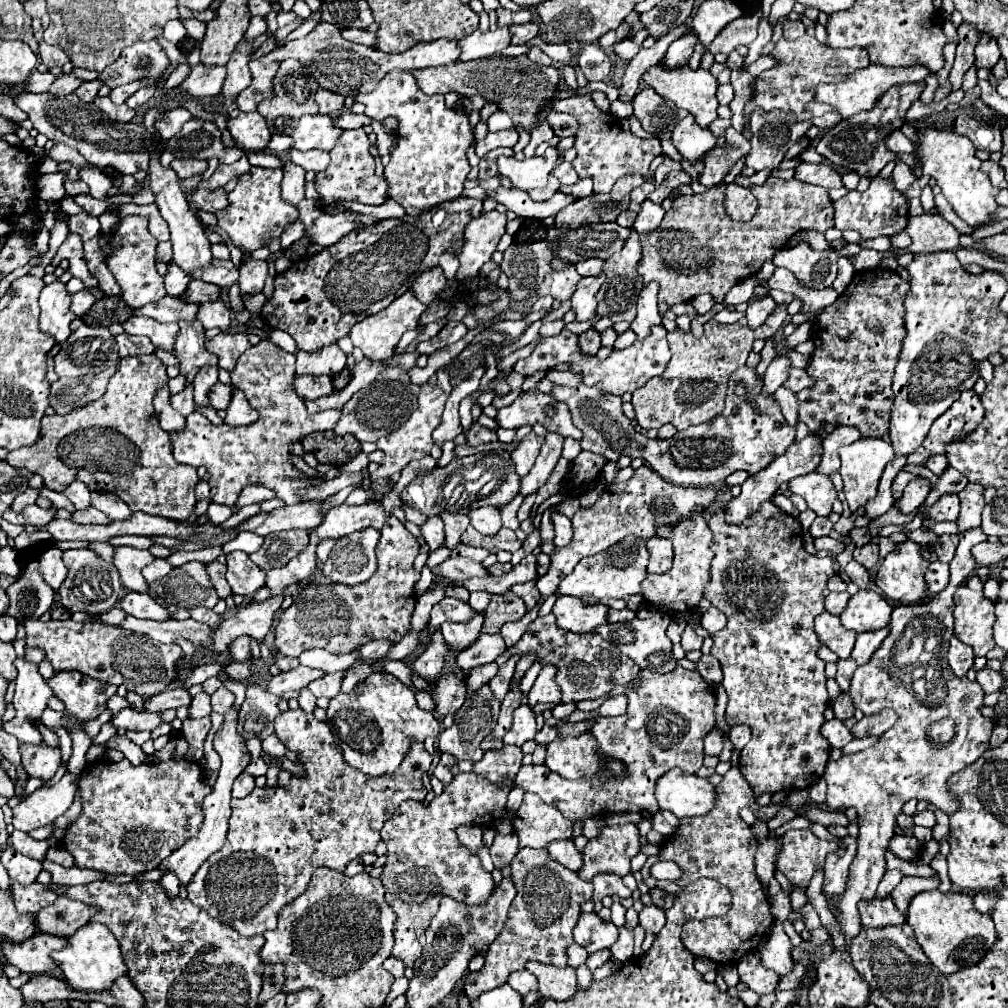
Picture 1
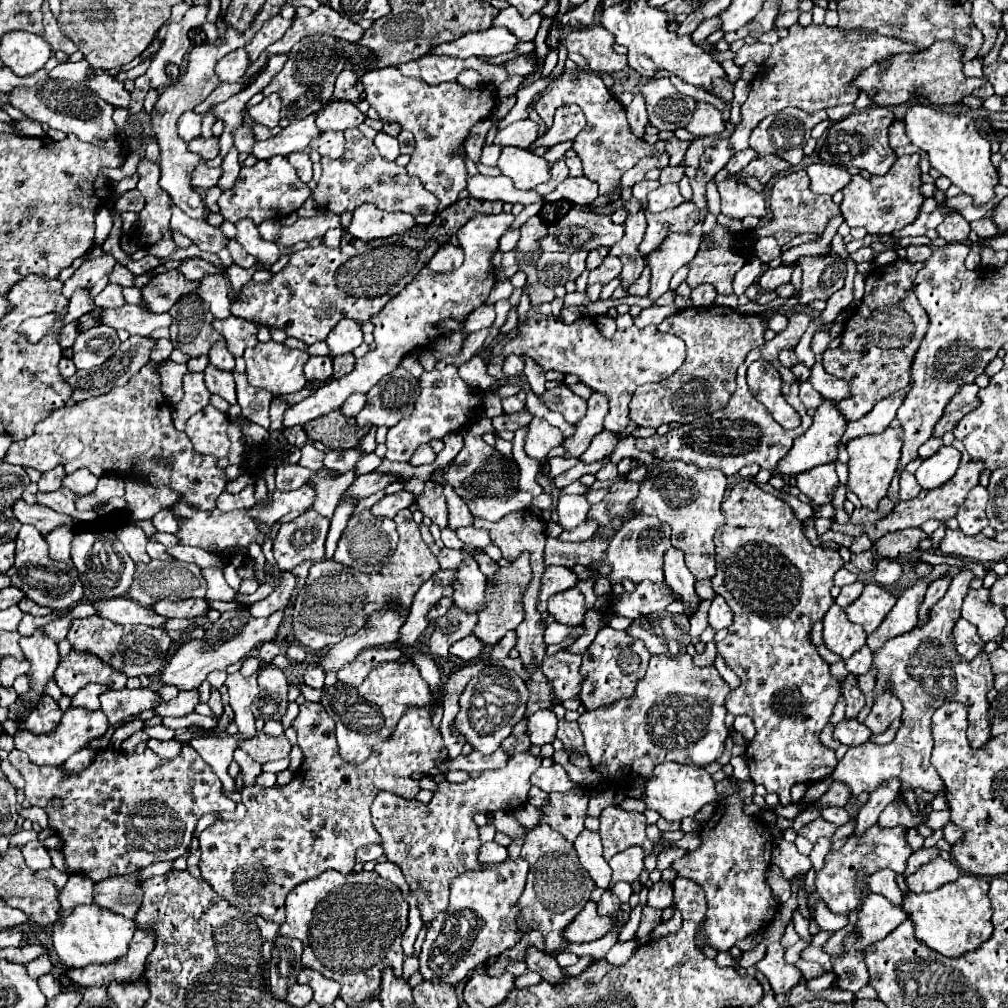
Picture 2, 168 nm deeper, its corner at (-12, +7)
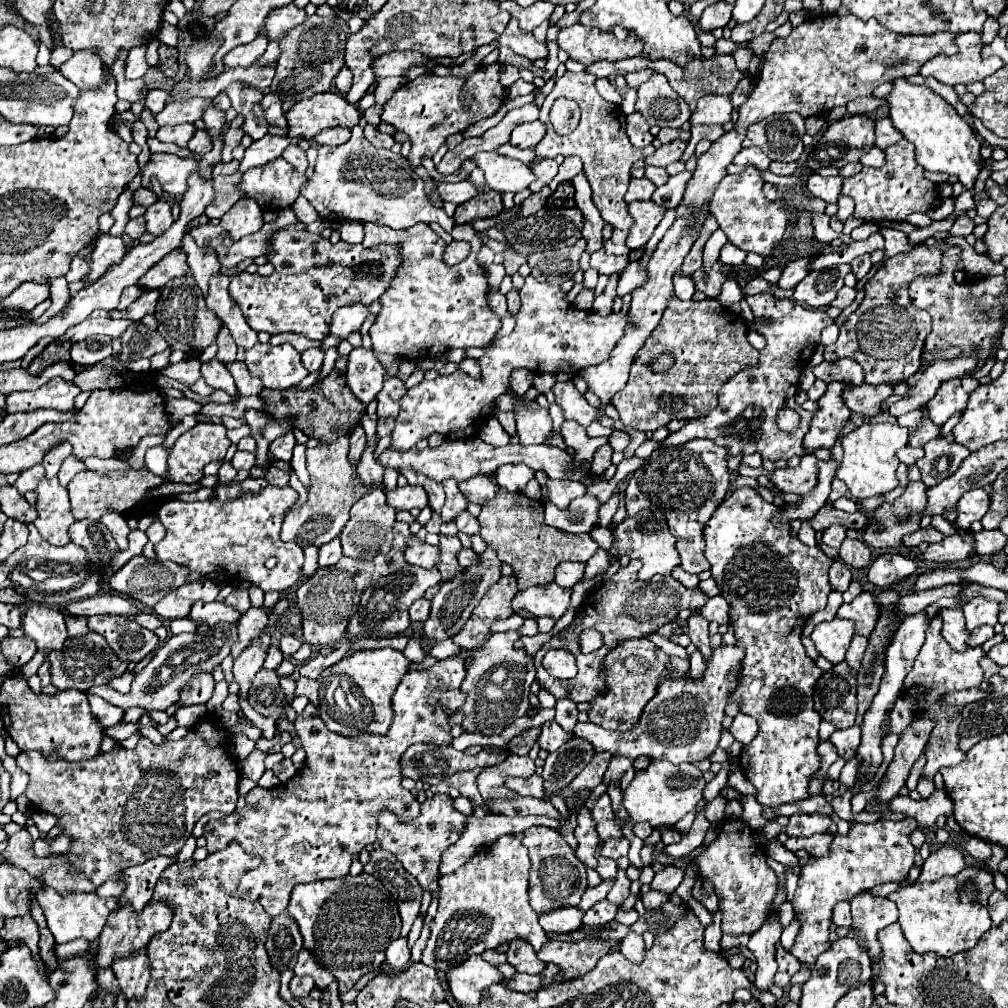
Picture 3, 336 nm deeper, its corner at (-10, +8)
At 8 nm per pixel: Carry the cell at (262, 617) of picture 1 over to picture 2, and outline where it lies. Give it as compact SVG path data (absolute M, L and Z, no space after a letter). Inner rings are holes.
M236 609L226 611L220 615L220 619L216 623L212 623L206 629L204 639L188 639L186 643L182 643L176 649L176 653L170 657L170 661L166 663L166 669L162 669L158 679L164 685L178 687L180 691L198 689L214 669L226 669L228 665L246 657L260 643L272 641L276 637L282 617L284 617L282 611L278 611L270 617L262 617L262 619L254 619L254 617L246 619L246 611L236 611Z

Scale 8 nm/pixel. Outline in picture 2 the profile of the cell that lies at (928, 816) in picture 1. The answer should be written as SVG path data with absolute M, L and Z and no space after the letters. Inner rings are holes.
M948 823L948 825L944 827L944 839L946 839L950 845L956 845L958 841L962 841L962 837L964 837L964 833L962 833L962 829L960 829L958 825Z

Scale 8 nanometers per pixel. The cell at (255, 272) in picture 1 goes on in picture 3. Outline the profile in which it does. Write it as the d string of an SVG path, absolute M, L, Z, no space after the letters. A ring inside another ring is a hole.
M238 200L224 216L220 222L232 240L240 240L246 234L258 232L264 224L262 220L262 210L256 204L256 200Z

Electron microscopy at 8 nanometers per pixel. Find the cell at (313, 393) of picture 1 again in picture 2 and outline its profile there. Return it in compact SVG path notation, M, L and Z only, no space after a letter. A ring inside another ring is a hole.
M310 357L304 365L306 379L326 381L332 375L332 359L330 357Z

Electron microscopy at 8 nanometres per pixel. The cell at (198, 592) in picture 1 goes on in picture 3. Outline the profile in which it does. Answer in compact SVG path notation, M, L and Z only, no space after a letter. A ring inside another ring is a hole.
M144 556L128 560L112 578L112 590L142 604L156 606L166 594L188 582L188 568L176 562L160 562Z

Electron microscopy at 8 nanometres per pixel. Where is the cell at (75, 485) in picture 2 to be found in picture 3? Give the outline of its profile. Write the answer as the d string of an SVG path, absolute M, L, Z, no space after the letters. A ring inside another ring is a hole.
M68 456L68 458L62 462L62 468L60 468L60 472L58 472L58 482L60 482L60 486L68 486L70 480L72 480L78 472L82 472L84 468L86 468L84 462L76 460L74 456Z

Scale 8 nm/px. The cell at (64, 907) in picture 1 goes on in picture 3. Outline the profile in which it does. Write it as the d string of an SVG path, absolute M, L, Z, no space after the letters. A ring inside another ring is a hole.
M156 856L140 866L132 866L126 868L122 872L122 882L126 884L122 896L118 896L118 906L134 906L136 912L140 912L140 908L144 908L144 904L148 904L152 892L154 892L154 884L158 880L158 876L162 874L164 868L168 868L176 858L168 858L168 856Z

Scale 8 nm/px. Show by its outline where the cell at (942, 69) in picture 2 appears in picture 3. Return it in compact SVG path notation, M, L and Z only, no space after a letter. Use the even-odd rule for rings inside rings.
M968 32L956 36L956 46L958 54L954 56L934 56L928 60L918 74L922 76L934 76L942 84L970 84L976 80L984 80L986 76L994 74L1000 70L1004 64L1000 58L992 56L982 60L980 50L982 50L982 38L978 32Z

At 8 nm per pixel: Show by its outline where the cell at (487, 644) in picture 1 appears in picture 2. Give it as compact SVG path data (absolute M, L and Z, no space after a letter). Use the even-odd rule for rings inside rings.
M470 635L470 637L464 637L462 641L456 641L452 647L450 647L450 655L452 657L458 657L458 659L462 659L462 661L472 661L472 659L476 659L478 655L482 655L484 653L484 645L482 645L482 641L478 641L474 635Z

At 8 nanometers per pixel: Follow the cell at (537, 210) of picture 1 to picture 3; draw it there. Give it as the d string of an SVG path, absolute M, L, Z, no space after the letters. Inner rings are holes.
M462 180L462 182L448 182L448 184L440 184L440 188L438 188L440 198L442 198L444 202L454 202L454 204L462 204L462 202L466 202L466 200L474 198L476 194L486 192L486 190L488 190L486 186L484 186L482 190L478 190L478 188L476 188L476 184L474 184L474 182L470 182L470 180Z

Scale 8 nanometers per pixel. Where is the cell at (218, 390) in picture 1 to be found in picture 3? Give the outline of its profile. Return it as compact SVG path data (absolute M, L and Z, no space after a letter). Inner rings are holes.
M216 358L206 362L206 364L202 364L202 378L214 390L220 388L220 390L224 390L230 396L236 394L236 386L234 386L234 380L232 380L228 368L224 364L220 364Z

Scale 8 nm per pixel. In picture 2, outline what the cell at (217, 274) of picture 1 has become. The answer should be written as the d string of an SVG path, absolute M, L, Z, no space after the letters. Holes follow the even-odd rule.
M186 259L180 263L180 267L176 271L182 273L186 277L186 281L198 281L206 273L218 273L218 269L214 265L210 265L208 261L202 261L202 259Z

